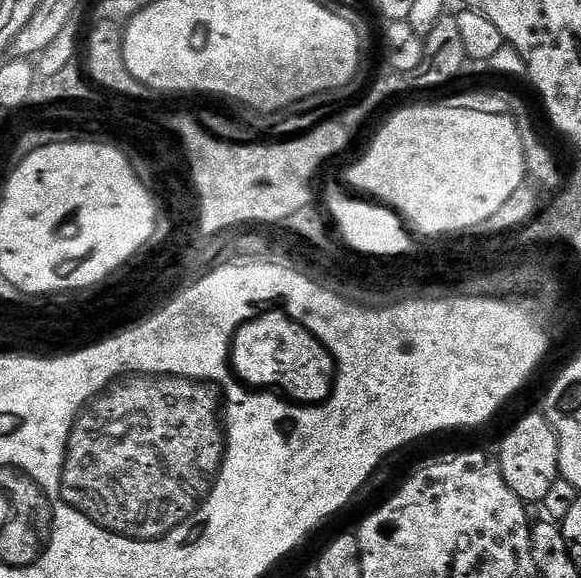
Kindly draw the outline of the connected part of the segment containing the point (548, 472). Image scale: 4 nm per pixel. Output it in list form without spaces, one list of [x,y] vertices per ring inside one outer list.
[[[543,413],[528,414],[508,435],[500,446],[498,461],[502,468],[502,476],[506,476],[506,484],[526,504],[543,503],[546,492],[560,477],[560,461],[558,460],[558,440],[552,426]]]

